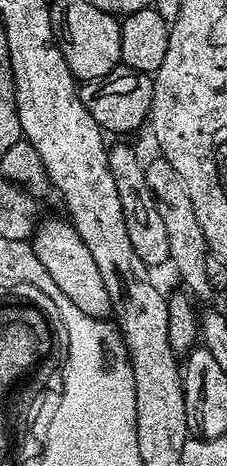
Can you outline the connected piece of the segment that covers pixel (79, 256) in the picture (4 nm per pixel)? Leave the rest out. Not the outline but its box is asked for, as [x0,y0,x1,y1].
[31,218,111,321]

